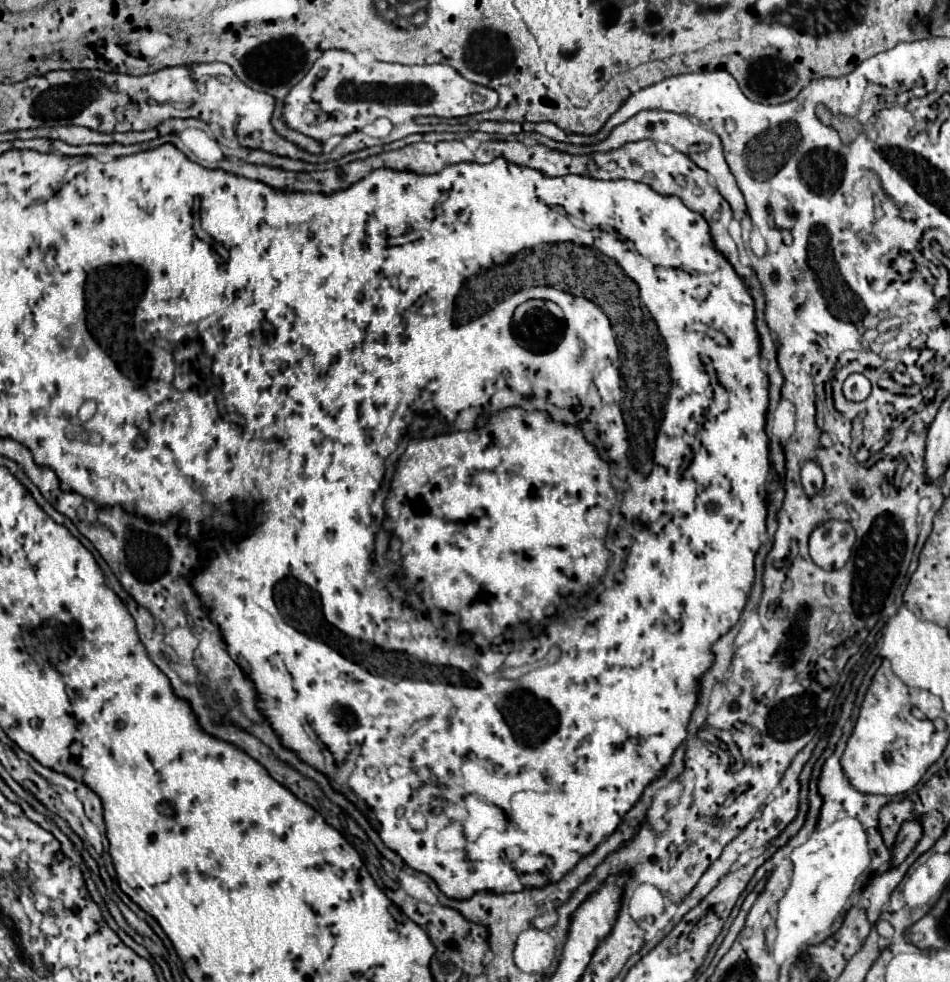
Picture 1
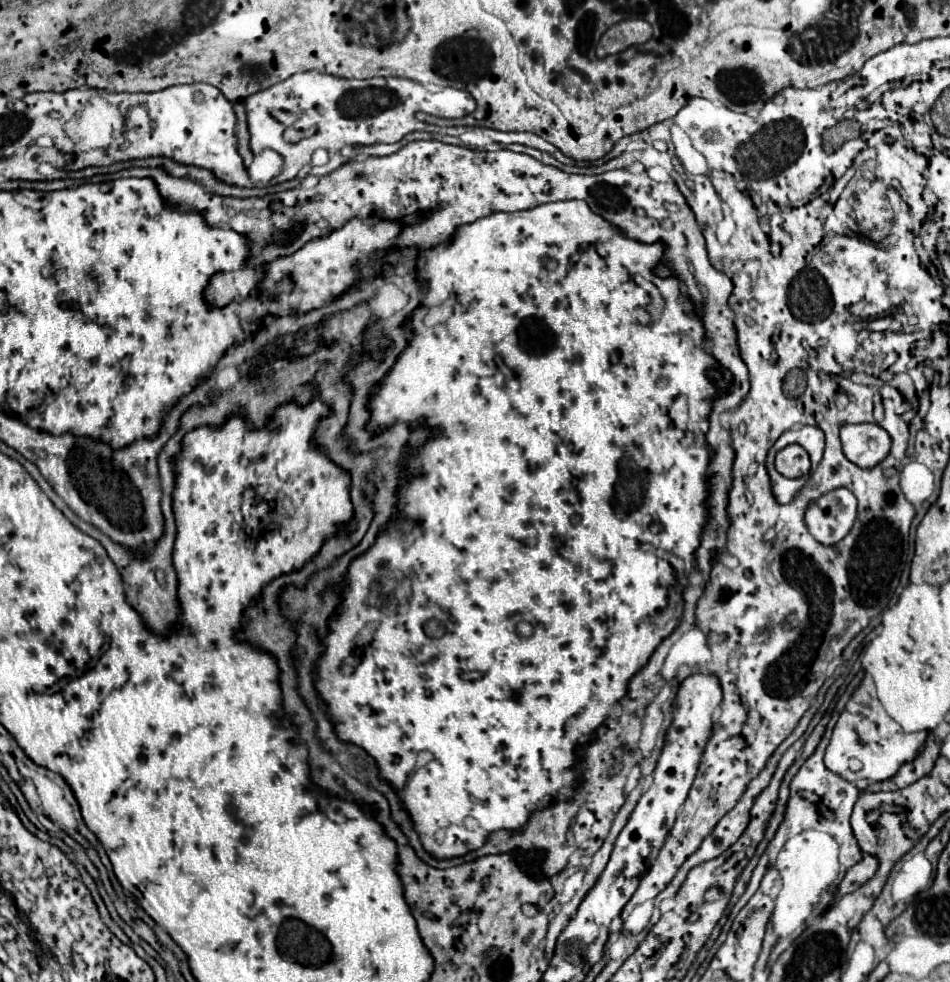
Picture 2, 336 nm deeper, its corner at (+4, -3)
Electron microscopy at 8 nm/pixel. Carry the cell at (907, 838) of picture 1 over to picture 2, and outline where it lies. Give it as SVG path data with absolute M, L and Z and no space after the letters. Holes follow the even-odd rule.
M866 854L858 864L854 864L854 866L846 872L844 880L842 880L840 886L838 886L838 892L840 892L840 894L848 894L848 892L858 890L866 880L870 880L870 878L874 876L876 870L878 870L878 858Z

